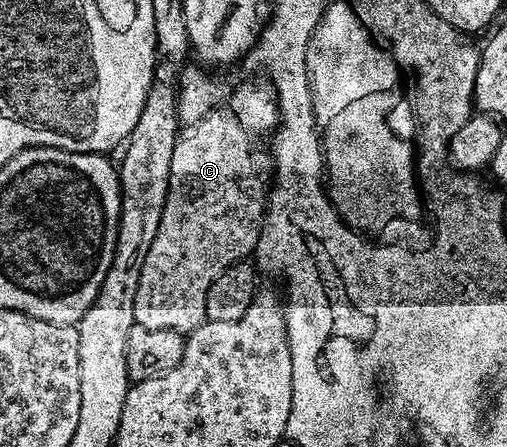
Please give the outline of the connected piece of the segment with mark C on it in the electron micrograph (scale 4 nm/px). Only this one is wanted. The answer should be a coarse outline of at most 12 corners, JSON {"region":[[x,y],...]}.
{"region":[[244,82],[177,137],[137,326],[185,336],[262,240],[282,115]]}

